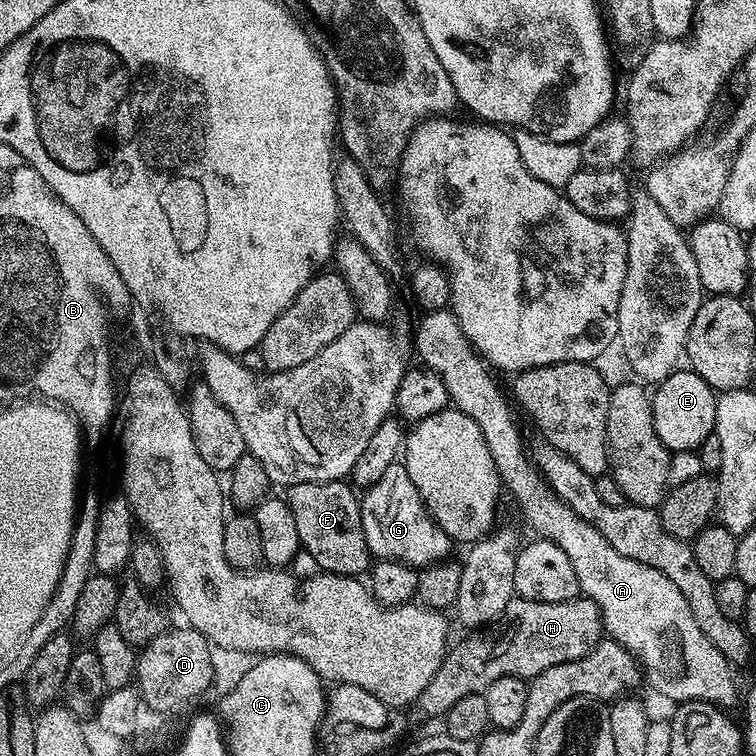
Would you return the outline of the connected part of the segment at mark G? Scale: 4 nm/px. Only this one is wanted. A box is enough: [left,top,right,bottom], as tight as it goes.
[360,463,454,570]

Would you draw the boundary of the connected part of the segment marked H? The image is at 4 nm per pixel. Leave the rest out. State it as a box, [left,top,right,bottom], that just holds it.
[414,598,605,718]

